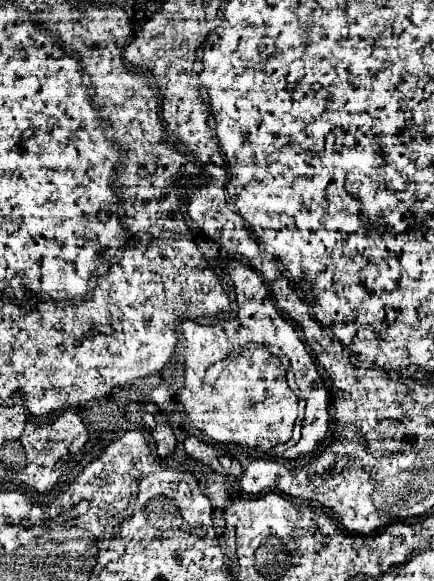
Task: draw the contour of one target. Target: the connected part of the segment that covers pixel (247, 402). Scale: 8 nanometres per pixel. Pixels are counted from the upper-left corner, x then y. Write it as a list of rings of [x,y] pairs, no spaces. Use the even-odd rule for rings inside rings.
[[[229,261],[227,267],[231,267],[227,271],[237,287],[237,319],[213,325],[185,321],[181,325],[185,337],[185,387],[181,389],[181,403],[185,403],[193,427],[205,427],[205,435],[215,441],[247,445],[277,461],[301,459],[307,451],[315,451],[329,431],[327,389],[295,327],[273,305],[265,279],[259,279],[259,273],[239,261]],[[289,381],[297,383],[297,391],[289,387]]]

